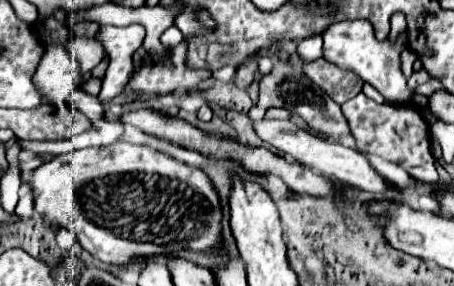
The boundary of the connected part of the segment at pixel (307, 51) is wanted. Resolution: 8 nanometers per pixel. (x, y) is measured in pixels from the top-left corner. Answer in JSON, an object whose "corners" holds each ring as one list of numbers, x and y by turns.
{"corners":[[316,34,316,36,304,38,298,44,298,52,300,52,300,56,302,56,304,62,312,62,312,60,320,58,322,56,322,36]]}

